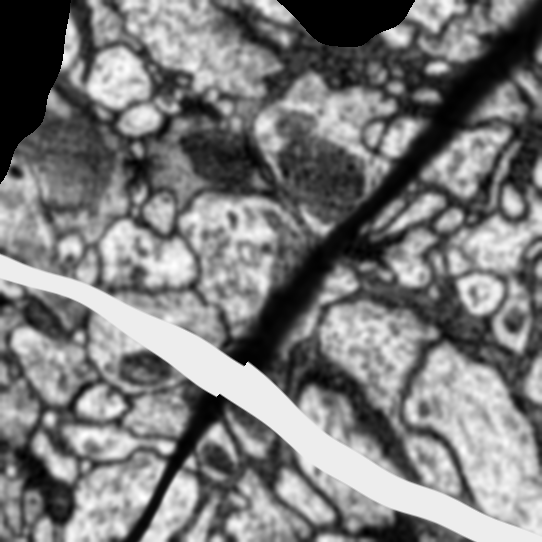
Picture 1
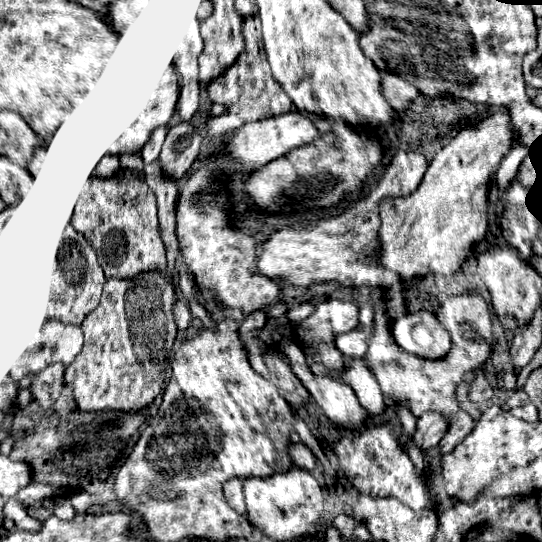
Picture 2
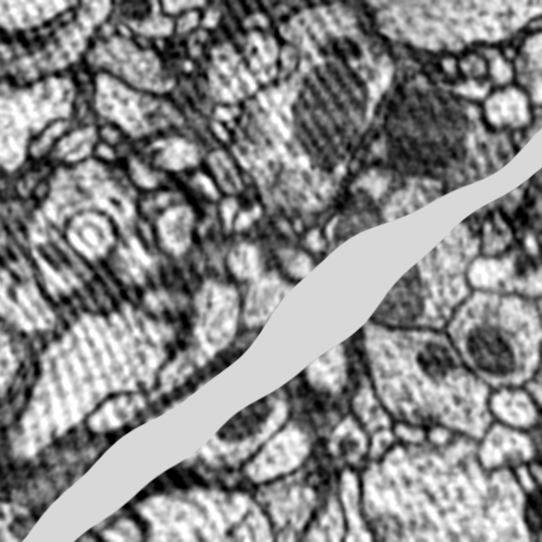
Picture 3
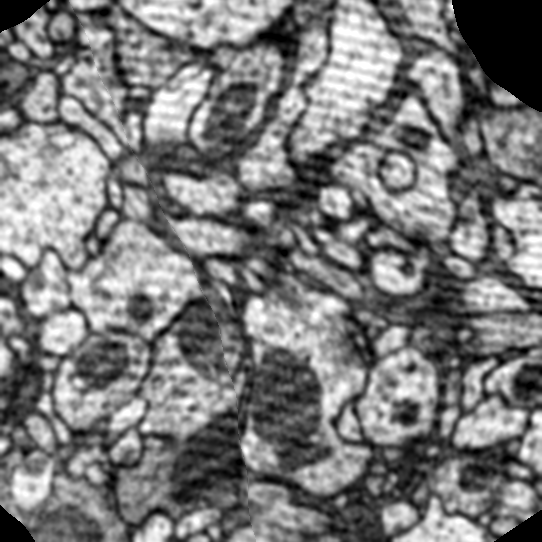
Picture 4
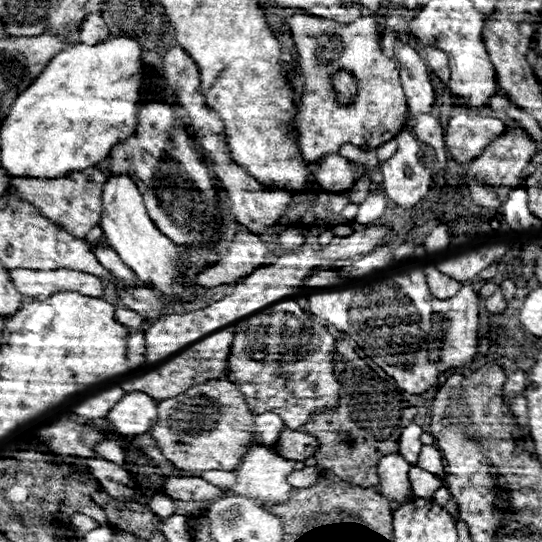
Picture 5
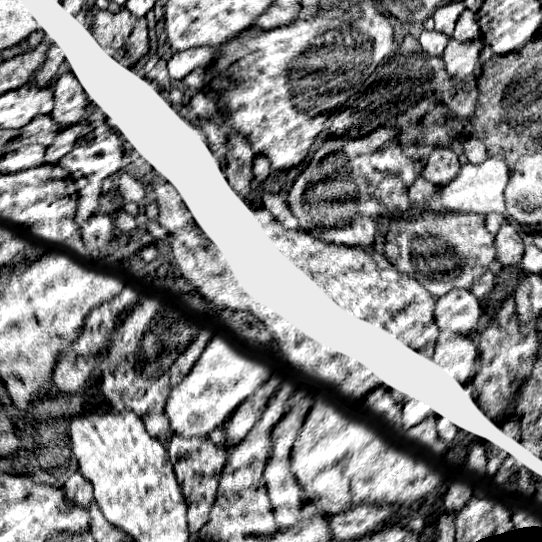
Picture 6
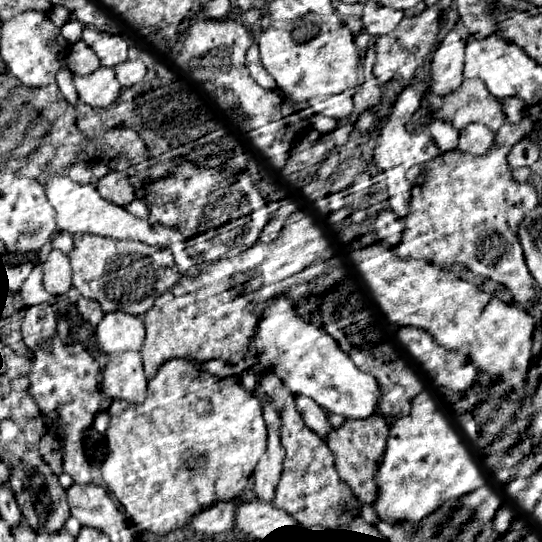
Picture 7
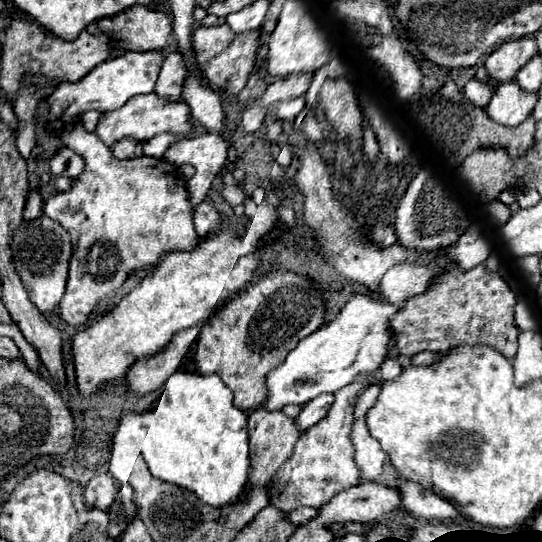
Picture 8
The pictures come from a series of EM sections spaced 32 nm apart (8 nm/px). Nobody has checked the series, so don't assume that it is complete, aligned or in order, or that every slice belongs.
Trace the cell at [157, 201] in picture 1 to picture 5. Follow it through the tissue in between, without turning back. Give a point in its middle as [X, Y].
[296, 445]

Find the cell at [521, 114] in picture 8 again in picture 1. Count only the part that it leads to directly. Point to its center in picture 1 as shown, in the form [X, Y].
[139, 120]

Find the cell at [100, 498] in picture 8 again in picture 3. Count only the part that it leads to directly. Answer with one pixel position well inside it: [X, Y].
[123, 536]

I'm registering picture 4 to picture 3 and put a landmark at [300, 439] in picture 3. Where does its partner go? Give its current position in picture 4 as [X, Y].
[167, 116]

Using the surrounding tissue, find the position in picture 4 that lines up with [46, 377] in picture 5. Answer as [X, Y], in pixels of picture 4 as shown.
[33, 183]

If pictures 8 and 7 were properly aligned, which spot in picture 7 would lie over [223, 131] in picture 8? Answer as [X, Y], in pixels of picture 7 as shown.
[386, 131]

